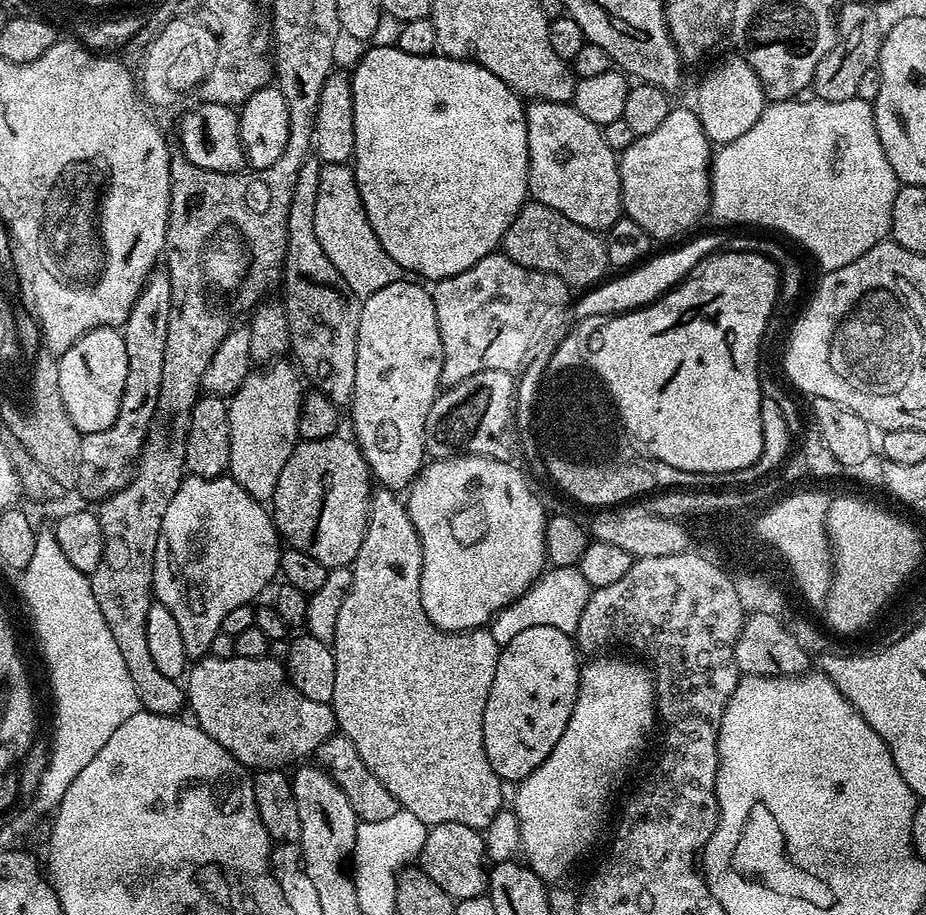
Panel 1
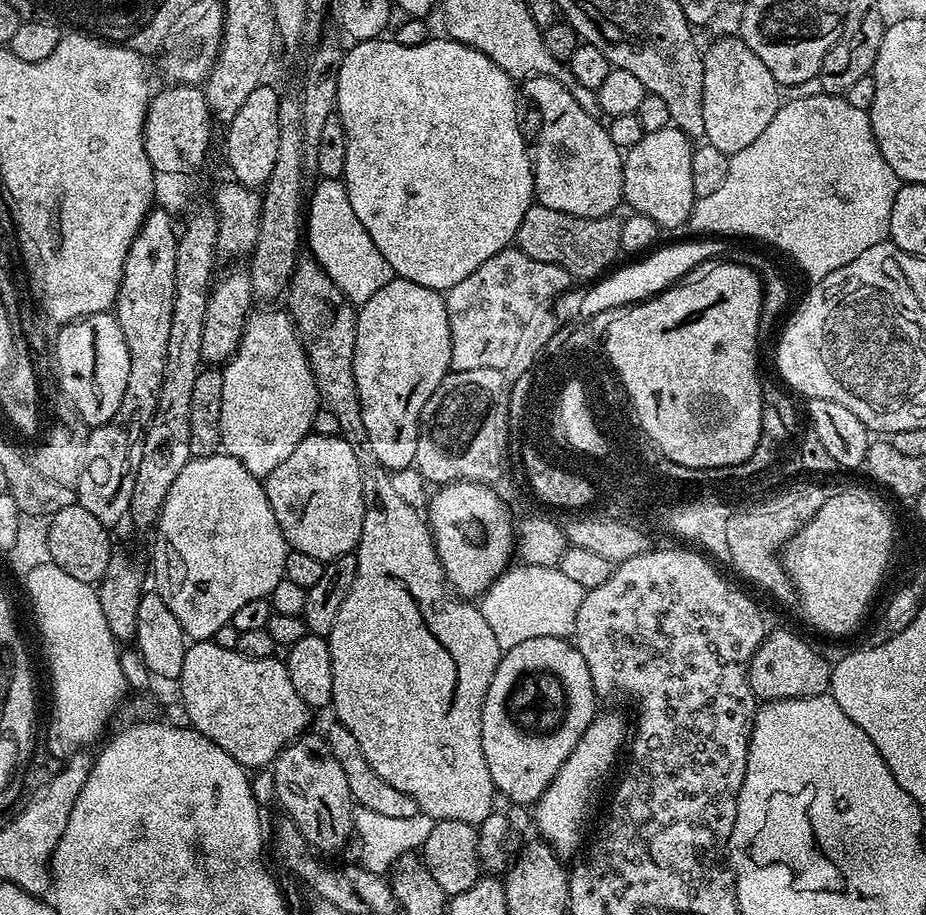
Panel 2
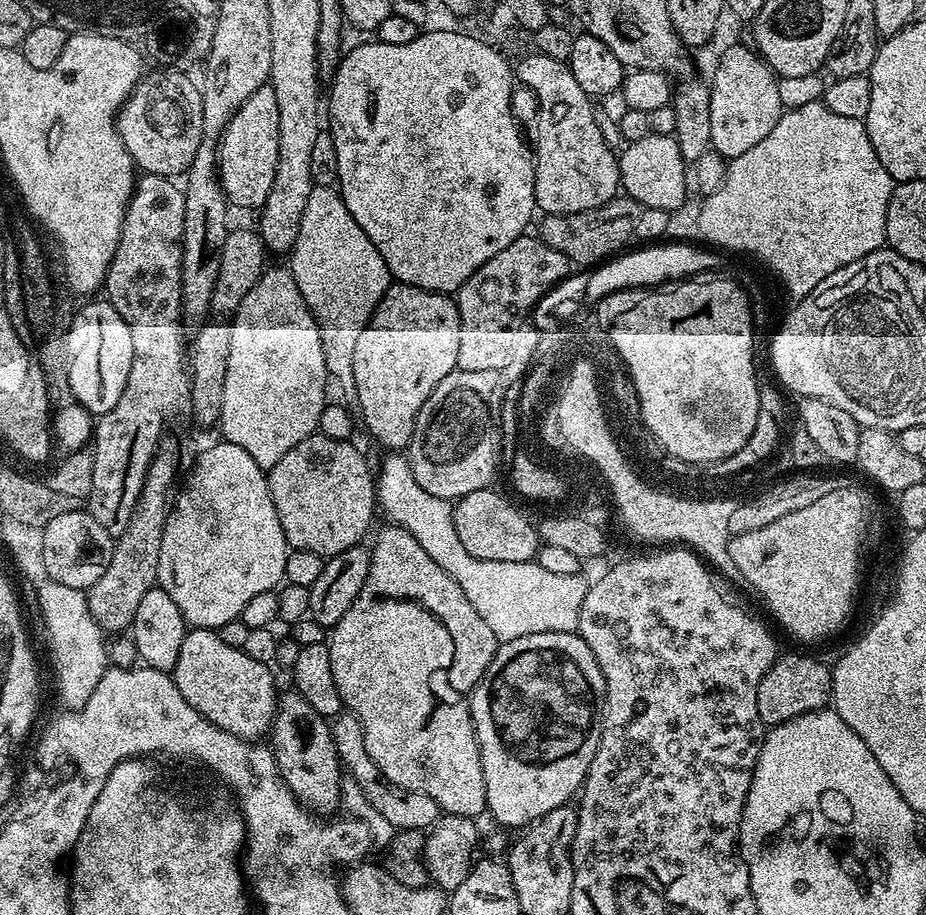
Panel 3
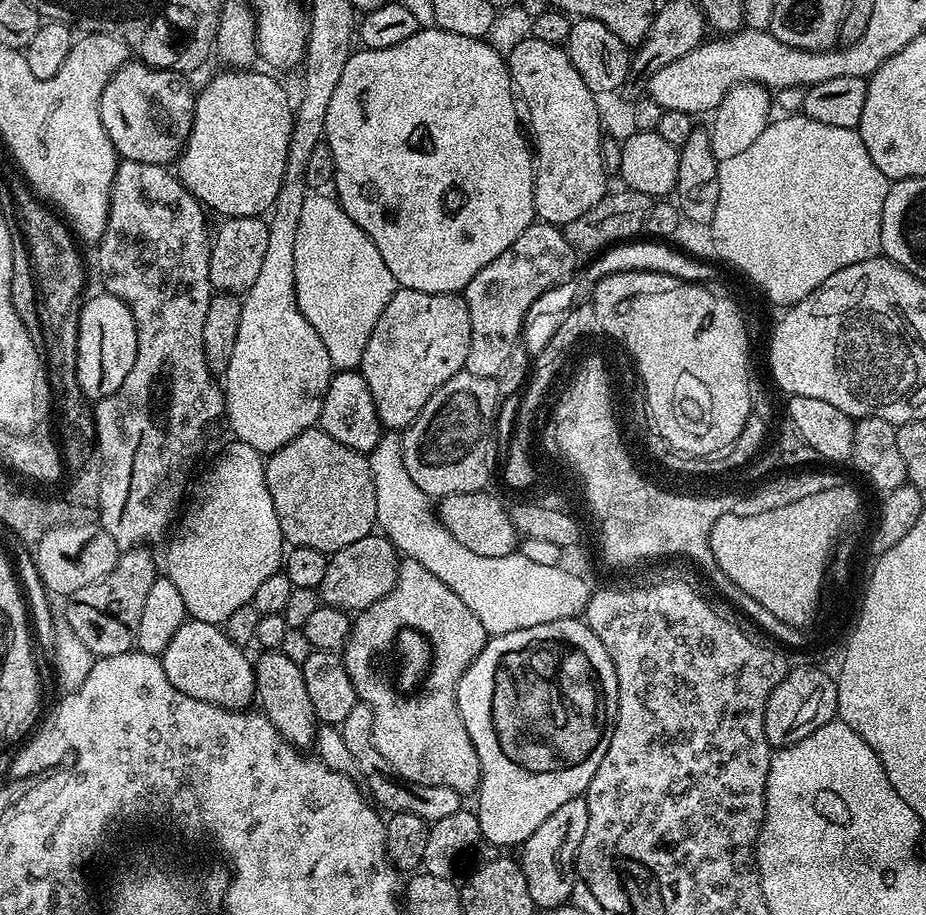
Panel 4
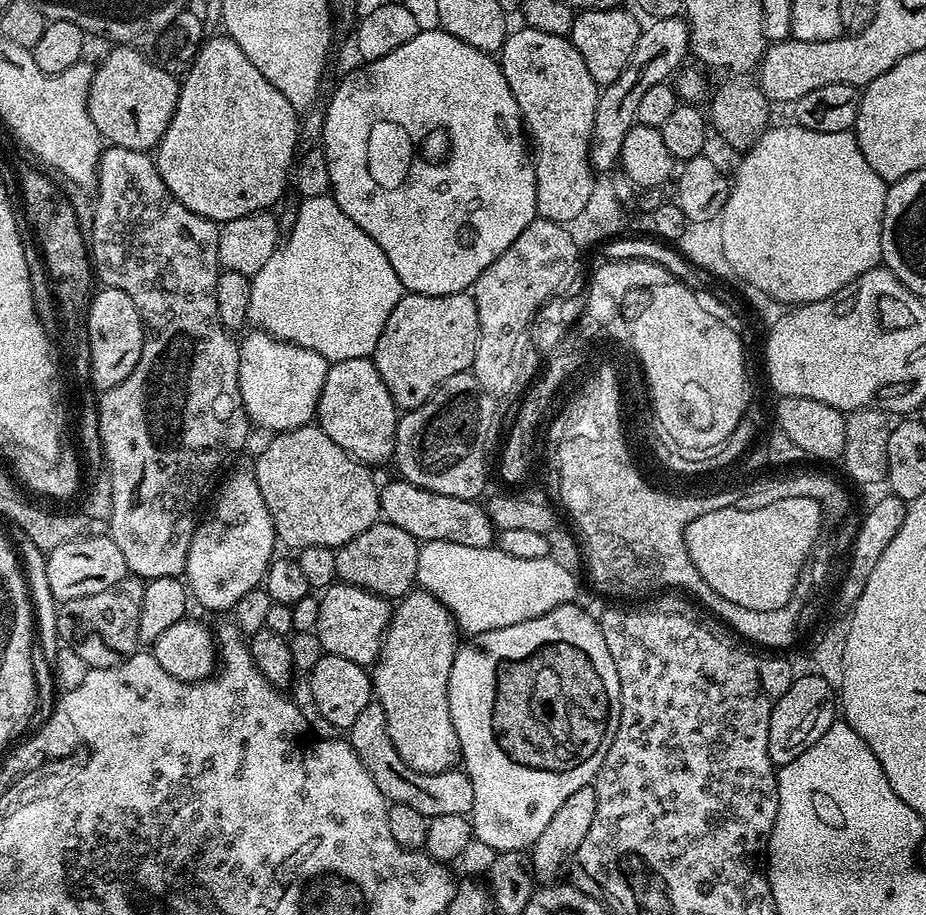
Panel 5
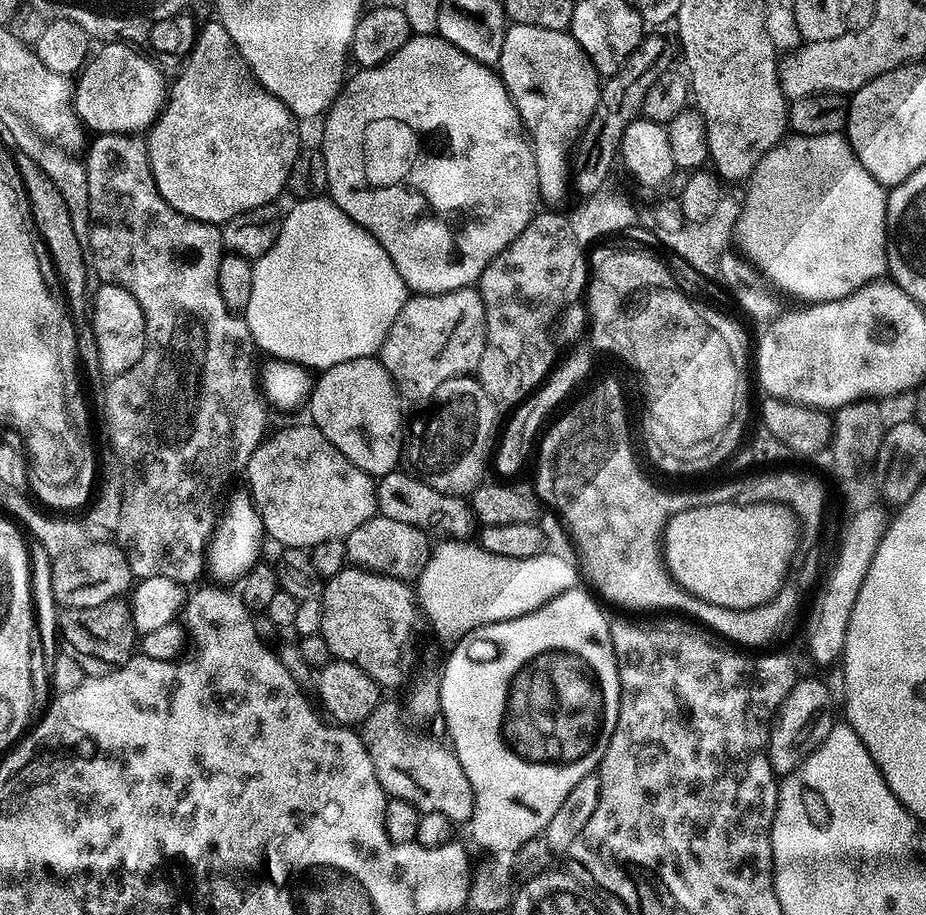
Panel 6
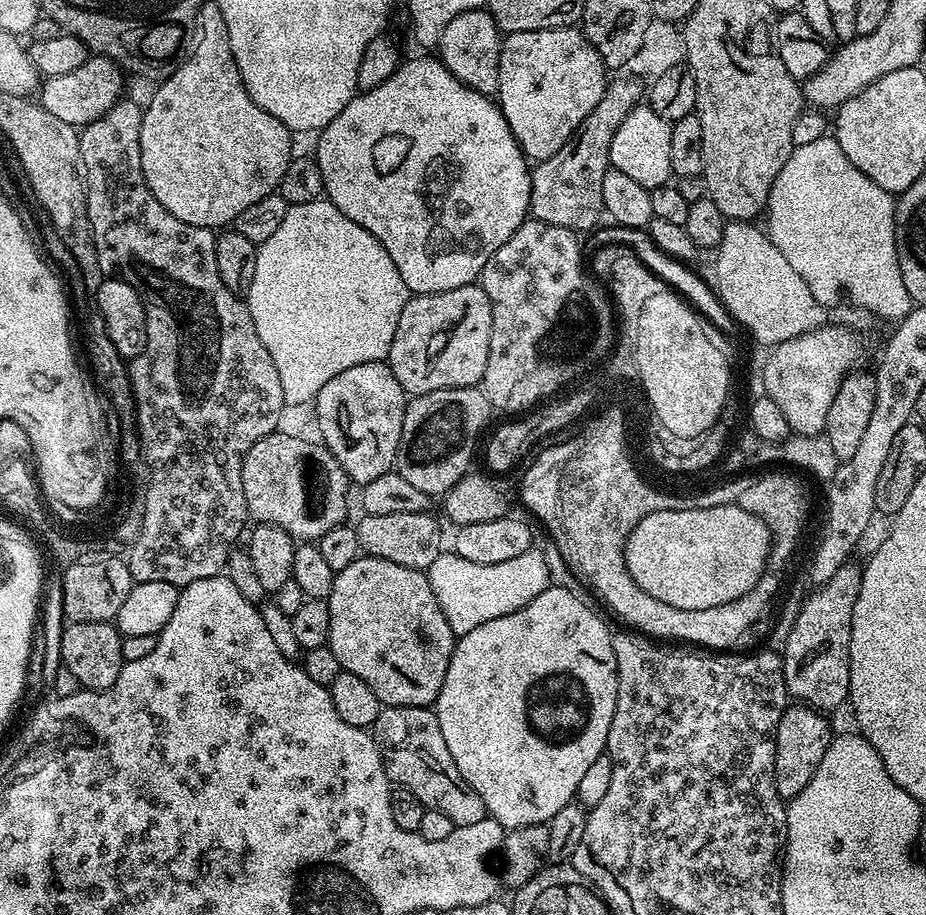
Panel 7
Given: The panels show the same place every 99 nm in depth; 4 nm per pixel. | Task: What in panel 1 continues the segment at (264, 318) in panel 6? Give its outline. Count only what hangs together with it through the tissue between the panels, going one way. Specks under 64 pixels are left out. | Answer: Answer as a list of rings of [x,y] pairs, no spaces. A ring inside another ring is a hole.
[[[324,164],[320,169],[318,202],[314,205],[314,234],[318,234],[318,242],[322,242],[322,250],[326,250],[326,258],[334,262],[338,274],[342,274],[346,286],[350,286],[356,296],[369,296],[382,290],[382,286],[390,286],[390,282],[401,279],[402,270],[398,262],[394,262],[394,258],[390,258],[390,254],[382,250],[382,242],[378,242],[378,234],[374,234],[366,218],[366,210],[358,194],[356,173],[348,164]]]

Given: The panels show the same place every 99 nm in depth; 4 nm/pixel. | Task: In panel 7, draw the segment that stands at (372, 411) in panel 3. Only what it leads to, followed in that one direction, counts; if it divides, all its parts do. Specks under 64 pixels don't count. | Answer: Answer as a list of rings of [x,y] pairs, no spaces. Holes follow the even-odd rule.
[[[479,283],[458,286],[454,290],[445,292],[412,294],[409,295],[406,306],[402,310],[402,318],[398,318],[398,330],[394,330],[394,342],[390,342],[386,363],[409,397],[430,394],[434,390],[474,388],[486,374],[491,329],[490,298],[486,298]]]

